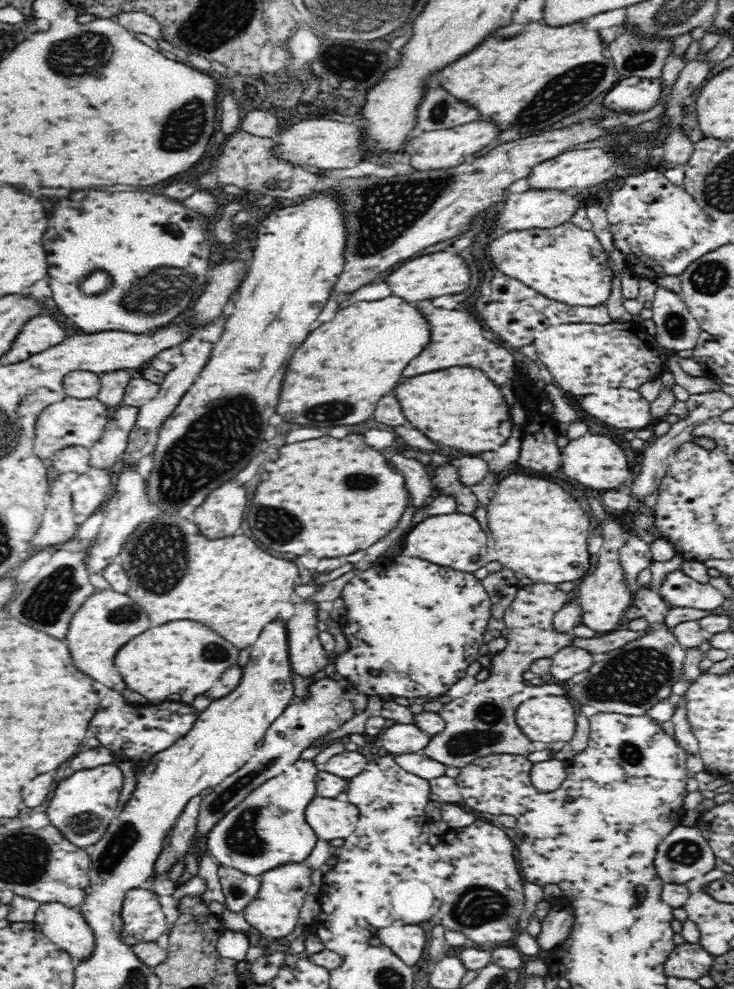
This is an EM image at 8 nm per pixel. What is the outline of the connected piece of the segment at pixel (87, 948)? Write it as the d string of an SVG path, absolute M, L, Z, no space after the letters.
M40 902L33 921L53 943L77 962L86 958L95 946L94 932L78 907L68 908L60 902Z

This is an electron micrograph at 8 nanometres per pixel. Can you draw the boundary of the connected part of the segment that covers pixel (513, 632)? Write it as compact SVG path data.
M534 583L521 586L514 601L505 610L504 622L508 628L504 650L491 658L489 676L478 682L470 694L444 704L439 715L444 719L442 732L431 736L422 754L445 765L461 769L482 756L494 754L529 755L540 746L522 732L515 719L518 706L530 698L567 695L566 689L558 684L526 685L524 672L539 658L551 658L562 647L572 644L572 636L556 632L554 615L573 599L572 594L556 587L556 584Z

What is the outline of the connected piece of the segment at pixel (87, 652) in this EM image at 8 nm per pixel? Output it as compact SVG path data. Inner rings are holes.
M102 590L88 596L80 608L72 614L68 622L68 632L65 640L68 640L68 648L72 652L74 664L78 670L86 672L94 680L100 680L108 686L114 684L118 692L126 690L122 676L118 674L116 666L112 666L112 658L118 652L122 644L132 640L134 636L146 632L150 628L150 620L141 606L138 606L132 597L127 594L119 594L114 590Z

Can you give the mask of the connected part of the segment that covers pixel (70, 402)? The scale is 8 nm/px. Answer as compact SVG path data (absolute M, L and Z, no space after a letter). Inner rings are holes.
M66 397L60 402L51 404L37 418L32 454L46 461L58 450L69 446L83 446L89 449L103 438L103 432L114 409L112 406L106 406L97 397L89 399Z

